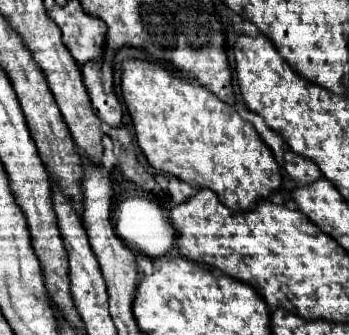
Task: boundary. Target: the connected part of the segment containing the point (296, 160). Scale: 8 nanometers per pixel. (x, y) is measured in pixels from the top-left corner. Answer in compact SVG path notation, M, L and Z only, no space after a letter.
M285 152L285 170L299 184L315 182L315 178L321 178L321 170L315 166L315 162L295 152Z

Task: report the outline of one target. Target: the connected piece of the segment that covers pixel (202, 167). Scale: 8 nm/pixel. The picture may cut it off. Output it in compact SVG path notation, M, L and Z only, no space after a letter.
M127 58L121 68L121 90L135 126L137 144L153 168L177 176L195 188L213 190L219 194L219 200L233 210L251 210L259 198L269 198L269 194L279 188L279 164L275 162L269 146L261 140L251 122L245 122L233 106L219 100L205 86L179 80L169 70L149 60Z

